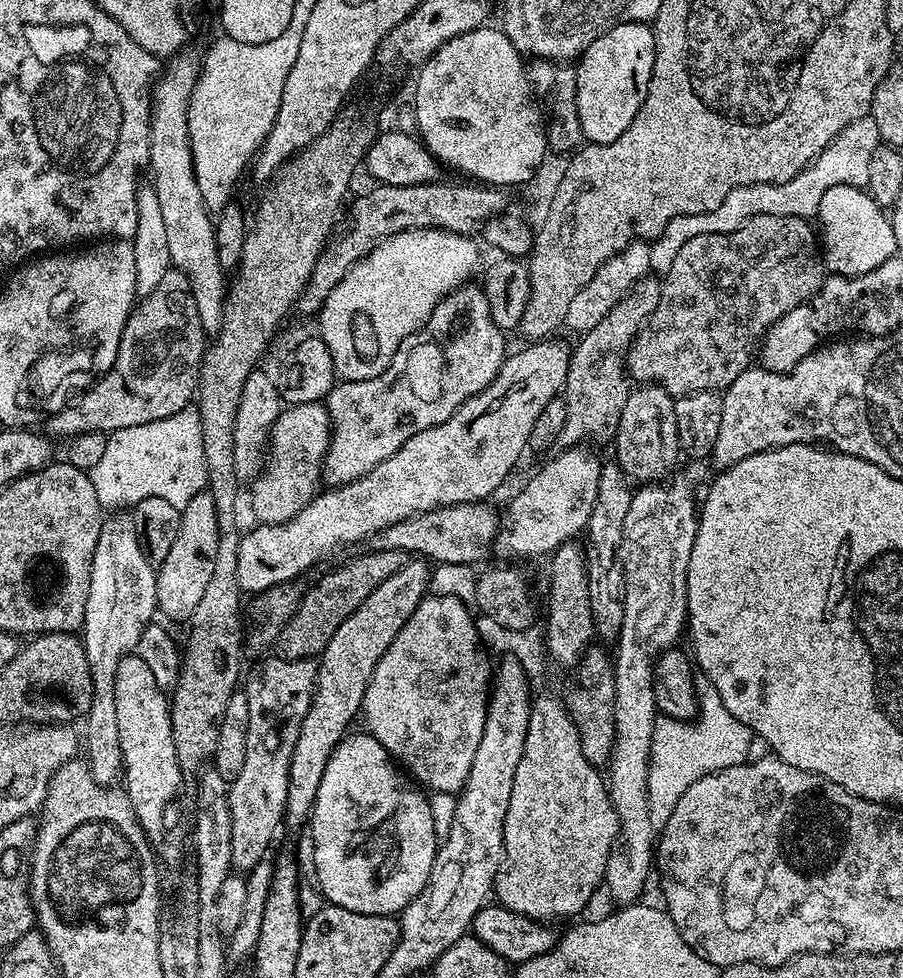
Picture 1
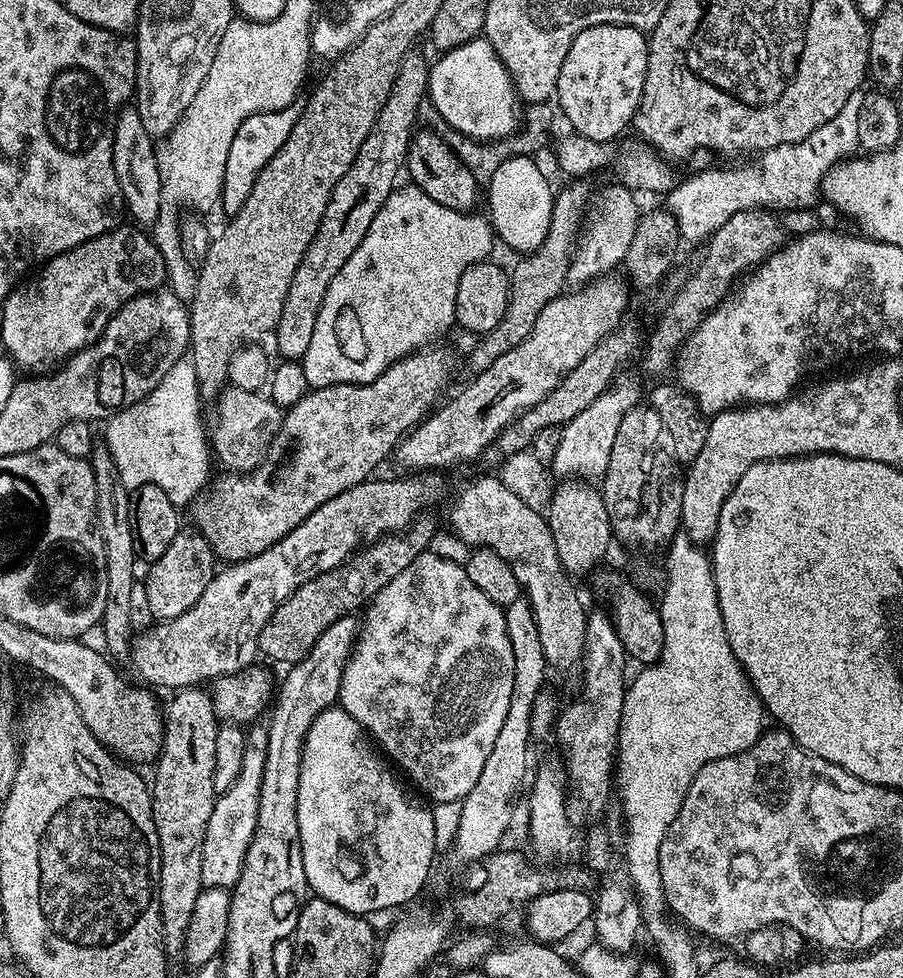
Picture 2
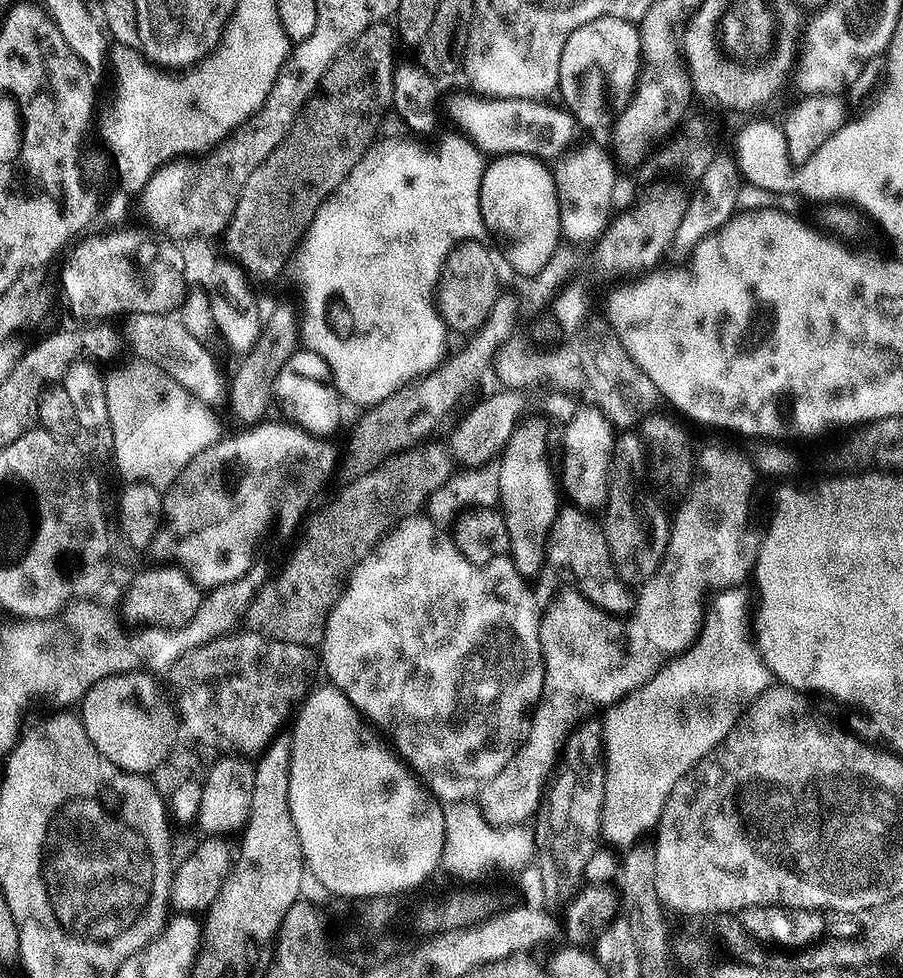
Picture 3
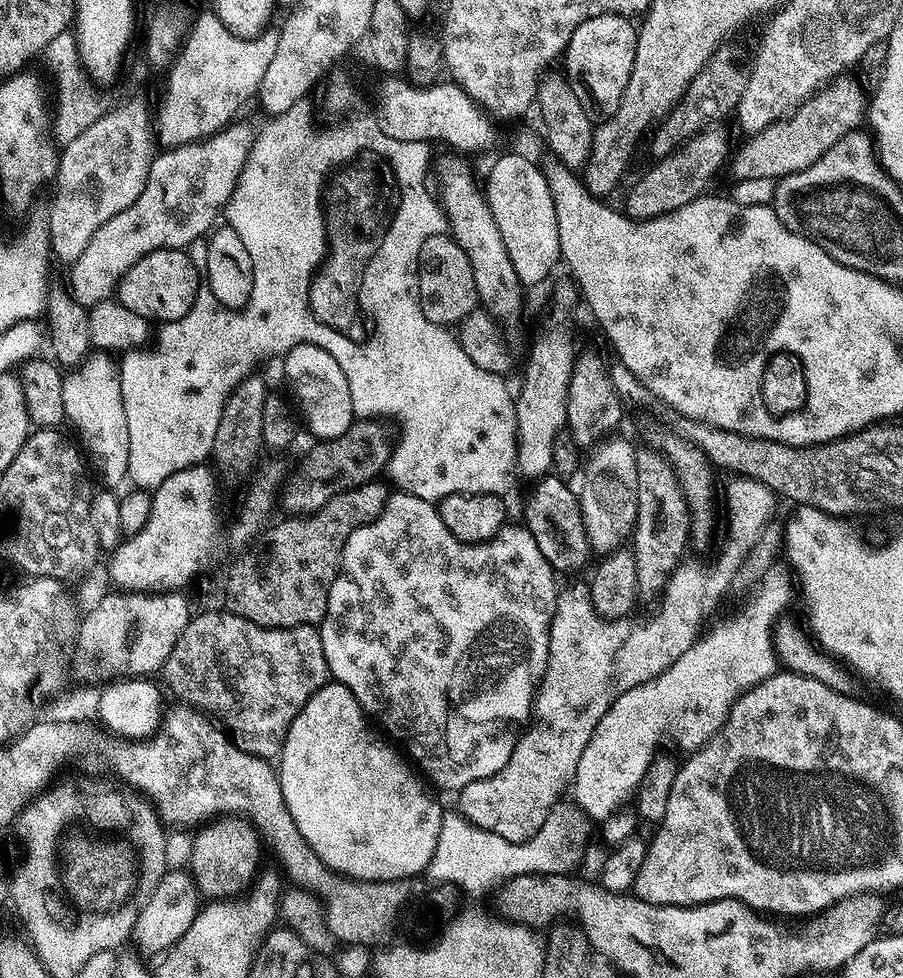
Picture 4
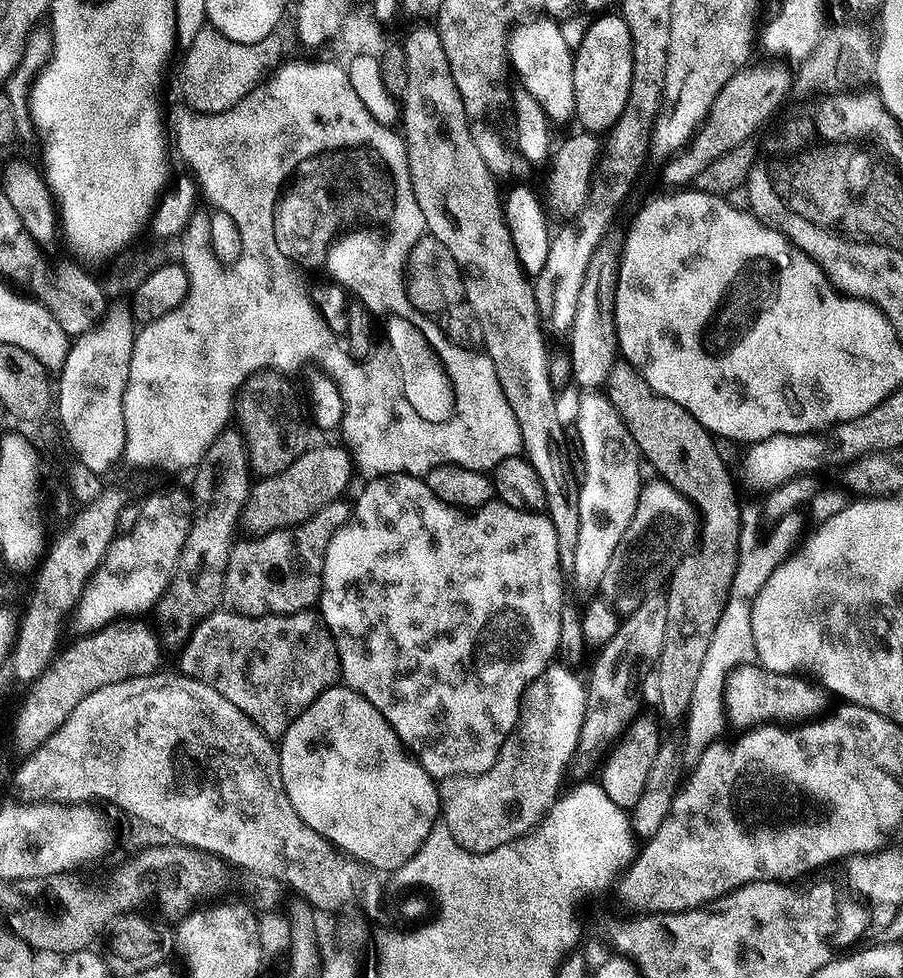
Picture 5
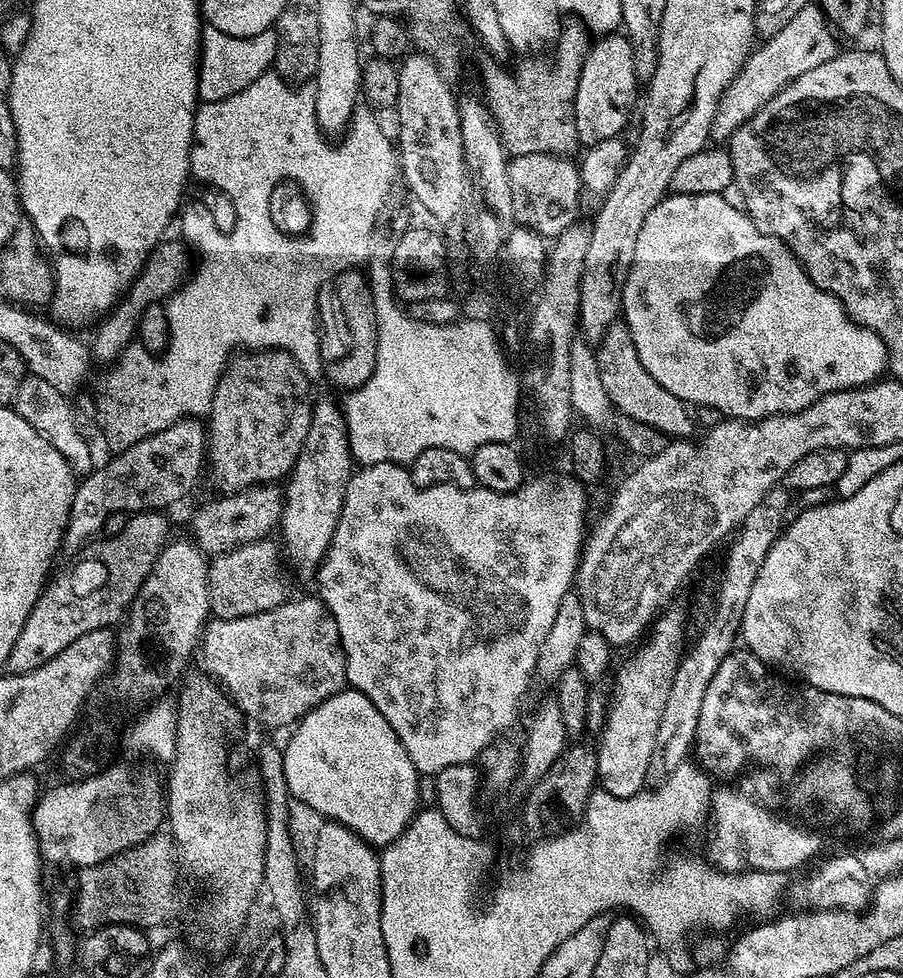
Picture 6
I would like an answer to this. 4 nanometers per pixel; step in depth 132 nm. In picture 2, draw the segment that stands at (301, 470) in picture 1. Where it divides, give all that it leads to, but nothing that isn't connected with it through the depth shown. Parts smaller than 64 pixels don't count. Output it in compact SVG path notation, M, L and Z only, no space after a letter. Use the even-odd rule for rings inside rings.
M225 387L215 401L216 433L211 433L211 449L220 455L225 469L236 474L248 474L261 467L260 460L269 451L270 445L276 439L276 433L284 422L285 413L267 395L260 392L247 392L241 388Z

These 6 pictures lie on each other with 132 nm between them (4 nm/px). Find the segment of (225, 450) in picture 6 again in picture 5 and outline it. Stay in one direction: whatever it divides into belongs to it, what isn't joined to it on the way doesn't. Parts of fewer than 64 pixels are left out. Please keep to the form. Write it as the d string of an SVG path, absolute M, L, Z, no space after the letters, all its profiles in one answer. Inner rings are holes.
M275 370L256 372L249 380L241 383L240 390L236 394L234 420L238 425L238 431L244 436L244 445L248 448L248 462L251 471L260 478L273 476L286 470L286 466L290 466L290 462L294 462L294 458L303 454L306 447L304 428L300 425L300 408L296 405L296 392L292 389L292 384L288 379L287 375Z

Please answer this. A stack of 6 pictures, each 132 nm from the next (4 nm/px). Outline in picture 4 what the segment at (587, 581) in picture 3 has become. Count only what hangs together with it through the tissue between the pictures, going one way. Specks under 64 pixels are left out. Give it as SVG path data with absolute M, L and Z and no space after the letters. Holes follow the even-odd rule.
M555 474L539 479L535 483L536 490L524 510L526 520L524 522L534 542L538 542L538 550L542 550L542 558L546 558L548 565L560 574L578 571L587 562L588 556L593 555L592 545L588 542L588 534L582 518L580 501L574 488L572 492L568 483L567 479Z

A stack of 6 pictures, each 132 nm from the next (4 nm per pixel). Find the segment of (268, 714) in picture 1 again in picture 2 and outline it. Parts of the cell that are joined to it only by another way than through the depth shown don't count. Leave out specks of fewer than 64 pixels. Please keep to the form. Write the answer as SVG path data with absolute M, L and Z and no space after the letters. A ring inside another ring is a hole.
M257 722L247 729L246 754L242 754L242 770L238 770L238 778L234 778L234 786L217 795L214 810L210 810L210 822L206 822L206 842L202 842L202 882L205 888L230 890L242 874L246 852L250 850L250 842L258 826L258 798L262 794L262 770L266 766L267 742L268 729L263 723Z

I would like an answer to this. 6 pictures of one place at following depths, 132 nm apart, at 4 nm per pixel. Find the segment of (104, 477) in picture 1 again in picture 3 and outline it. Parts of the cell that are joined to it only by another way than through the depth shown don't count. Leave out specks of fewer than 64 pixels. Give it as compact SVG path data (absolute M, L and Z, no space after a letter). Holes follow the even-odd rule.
M139 367L126 368L104 381L112 452L116 455L116 468L125 481L141 480L166 490L195 456L221 439L222 431L211 407L193 399L159 368Z

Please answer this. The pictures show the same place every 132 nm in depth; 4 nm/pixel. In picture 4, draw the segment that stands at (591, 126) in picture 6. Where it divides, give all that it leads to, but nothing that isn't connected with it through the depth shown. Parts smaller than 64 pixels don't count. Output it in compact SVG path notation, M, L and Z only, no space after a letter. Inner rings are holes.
M615 12L590 18L582 22L578 30L574 30L563 53L562 65L564 64L563 71L566 73L568 85L574 90L574 98L582 102L588 115L593 118L612 116L622 102L626 82L630 82L630 74L634 70L638 28L632 22L629 17L618 16Z

